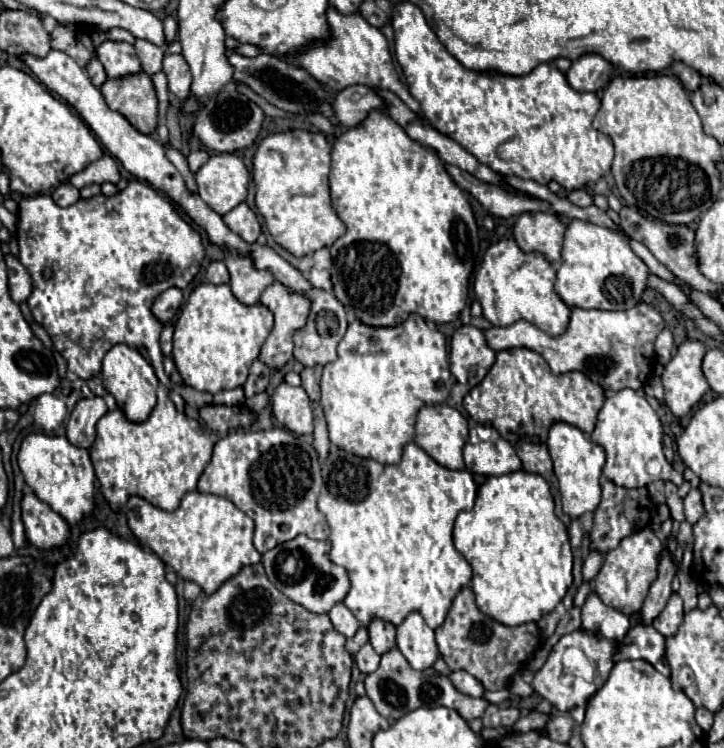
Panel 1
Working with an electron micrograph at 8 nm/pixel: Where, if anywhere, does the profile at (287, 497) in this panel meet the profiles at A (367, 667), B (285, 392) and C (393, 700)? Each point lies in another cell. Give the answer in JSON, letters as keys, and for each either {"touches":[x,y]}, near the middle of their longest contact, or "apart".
{"A":"apart","B":{"touches":[290,431]},"C":"apart"}

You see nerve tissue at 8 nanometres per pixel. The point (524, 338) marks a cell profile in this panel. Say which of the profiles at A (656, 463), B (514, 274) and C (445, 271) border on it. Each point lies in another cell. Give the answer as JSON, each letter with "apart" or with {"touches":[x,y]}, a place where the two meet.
{"A":{"touches":[628,388]},"B":{"touches":[537,327]},"C":"apart"}

